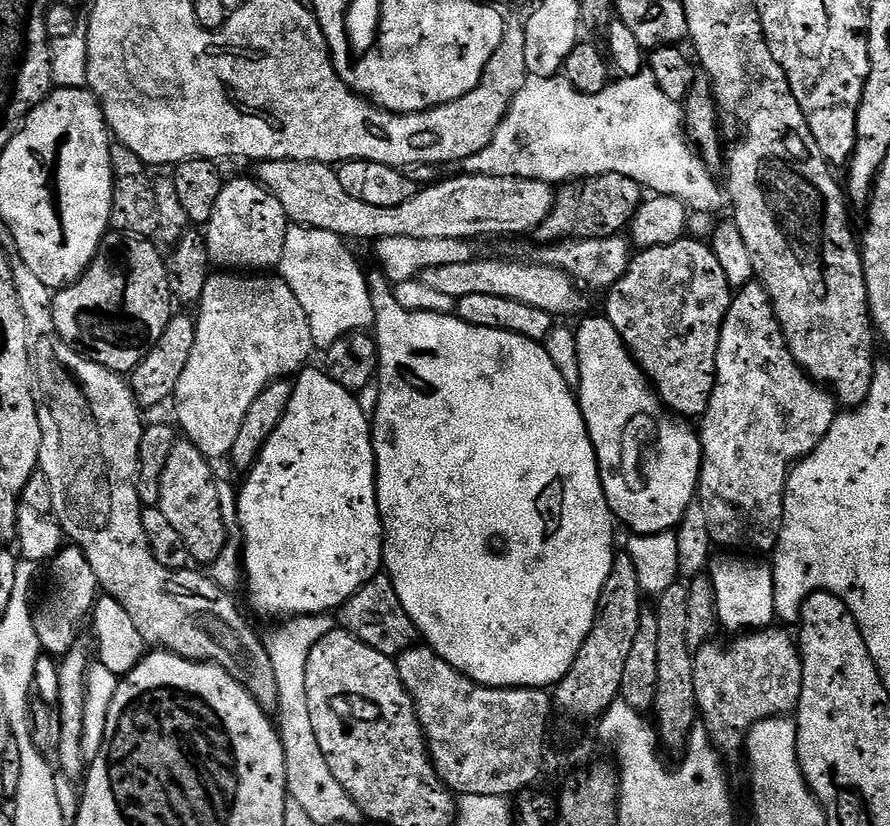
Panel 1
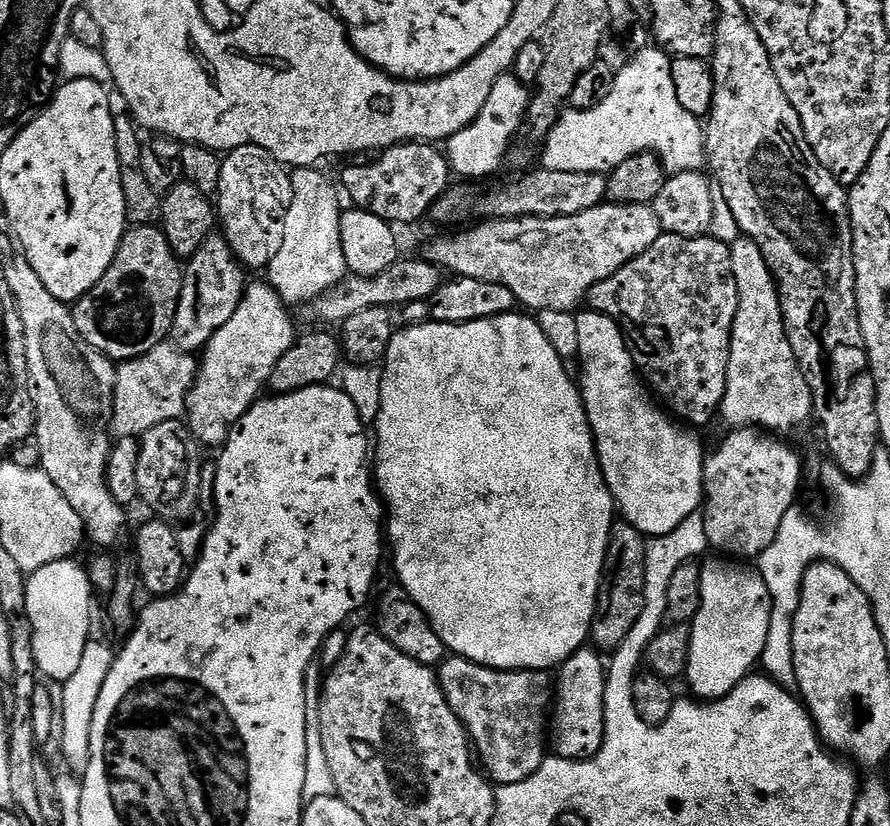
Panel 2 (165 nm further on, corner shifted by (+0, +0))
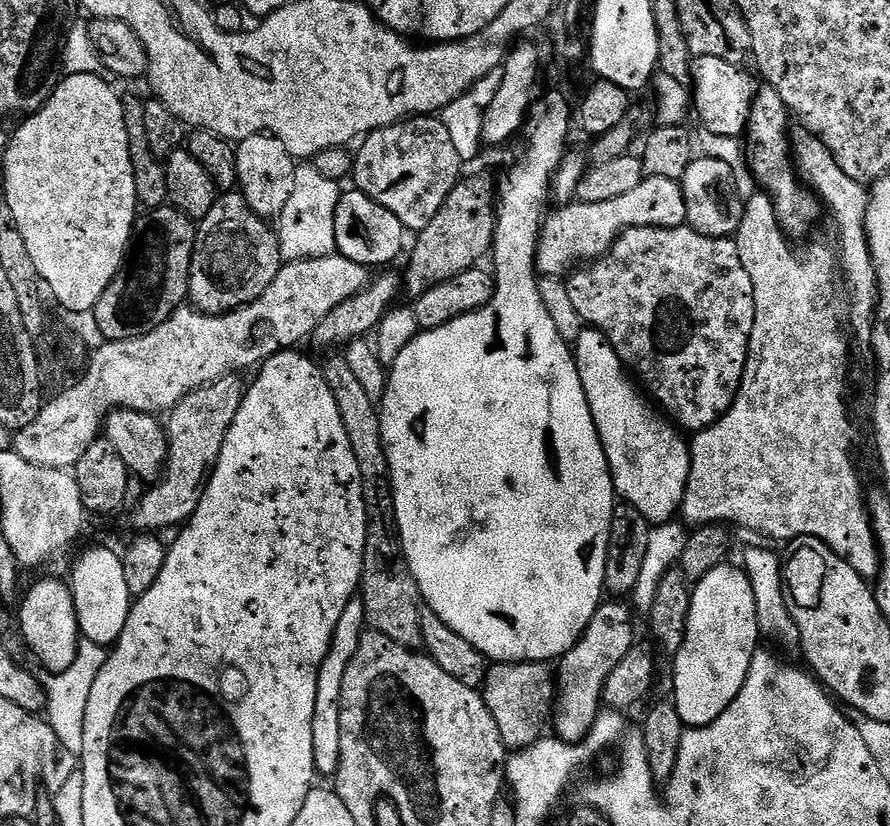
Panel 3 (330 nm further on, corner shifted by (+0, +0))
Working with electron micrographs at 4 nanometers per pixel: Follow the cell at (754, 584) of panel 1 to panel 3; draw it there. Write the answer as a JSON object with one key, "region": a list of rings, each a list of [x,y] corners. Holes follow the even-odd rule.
{"region":[[[731,562],[722,563],[694,584],[686,638],[676,651],[676,665],[672,668],[672,688],[676,691],[674,703],[685,726],[701,728],[714,722],[714,718],[718,718],[722,710],[726,710],[726,706],[738,698],[738,690],[742,690],[746,674],[750,674],[750,662],[761,644],[758,610],[754,606],[754,586],[750,586],[750,578],[743,567],[736,565],[735,568]]]}

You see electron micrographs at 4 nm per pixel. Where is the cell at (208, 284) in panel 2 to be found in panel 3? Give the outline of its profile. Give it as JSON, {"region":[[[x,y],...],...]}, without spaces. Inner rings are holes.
{"region":[[[239,191],[217,195],[214,206],[210,206],[210,214],[199,221],[196,229],[188,300],[197,312],[224,316],[266,294],[266,286],[274,282],[281,267],[277,229],[260,217]]]}

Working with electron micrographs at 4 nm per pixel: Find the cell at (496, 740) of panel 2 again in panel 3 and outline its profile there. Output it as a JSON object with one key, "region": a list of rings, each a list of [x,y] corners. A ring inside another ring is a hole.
{"region":[[[539,660],[517,664],[493,663],[484,673],[482,695],[508,750],[528,748],[549,731],[556,703],[556,678],[553,669]]]}

